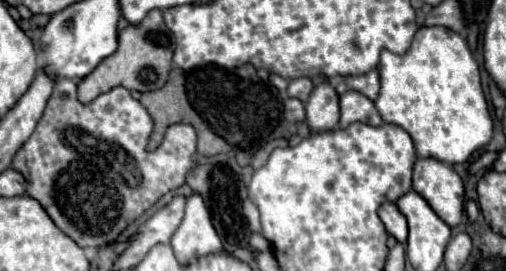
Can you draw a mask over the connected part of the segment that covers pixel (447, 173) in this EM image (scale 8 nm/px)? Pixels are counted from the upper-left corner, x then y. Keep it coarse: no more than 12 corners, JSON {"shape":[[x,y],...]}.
{"shape":[[417,159],[417,191],[449,227],[461,223],[465,187],[451,165]]}

